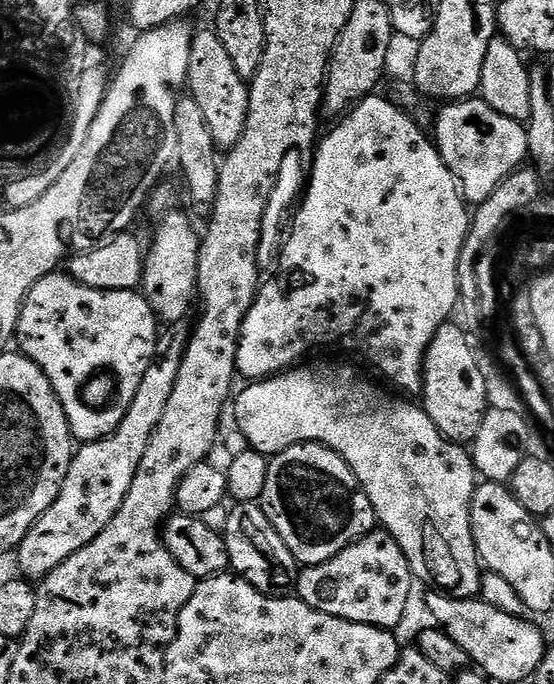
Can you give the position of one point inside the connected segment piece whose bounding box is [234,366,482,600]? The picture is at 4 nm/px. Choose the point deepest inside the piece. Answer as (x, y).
(421, 485)

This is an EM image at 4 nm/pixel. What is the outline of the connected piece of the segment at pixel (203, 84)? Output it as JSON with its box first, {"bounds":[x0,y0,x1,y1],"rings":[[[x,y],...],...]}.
{"bounds":[186,30,249,129],"rings":[[[215,30],[197,31],[193,35],[186,88],[202,106],[202,114],[206,114],[206,122],[212,129],[243,128],[248,113],[249,85],[240,77],[238,70],[234,70],[234,62],[230,62],[230,54],[226,54],[226,46],[222,46]]]}

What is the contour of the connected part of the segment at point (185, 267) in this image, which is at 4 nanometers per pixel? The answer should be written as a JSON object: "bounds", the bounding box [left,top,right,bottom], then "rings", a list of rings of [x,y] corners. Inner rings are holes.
{"bounds":[140,210,201,325],"rings":[[[172,210],[163,217],[156,228],[152,249],[147,249],[144,257],[144,276],[140,279],[142,294],[152,307],[157,321],[165,325],[178,324],[185,319],[188,311],[193,311],[197,299],[196,279],[198,278],[198,254],[201,233],[192,229],[184,212]]]}

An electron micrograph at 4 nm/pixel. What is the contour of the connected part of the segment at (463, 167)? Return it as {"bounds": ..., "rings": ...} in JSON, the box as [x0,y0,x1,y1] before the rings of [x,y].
{"bounds":[434,98,529,206],"rings":[[[469,98],[467,100],[454,100],[443,105],[444,108],[436,116],[436,136],[434,132],[434,143],[440,150],[440,156],[446,162],[446,166],[456,177],[456,183],[460,186],[460,191],[469,205],[475,206],[481,204],[486,198],[490,198],[490,194],[494,194],[494,190],[498,190],[498,186],[517,168],[521,167],[529,159],[528,155],[528,134],[525,125],[518,123],[516,120],[506,118],[502,114],[498,114],[498,110],[494,110],[485,100],[479,98]]]}

